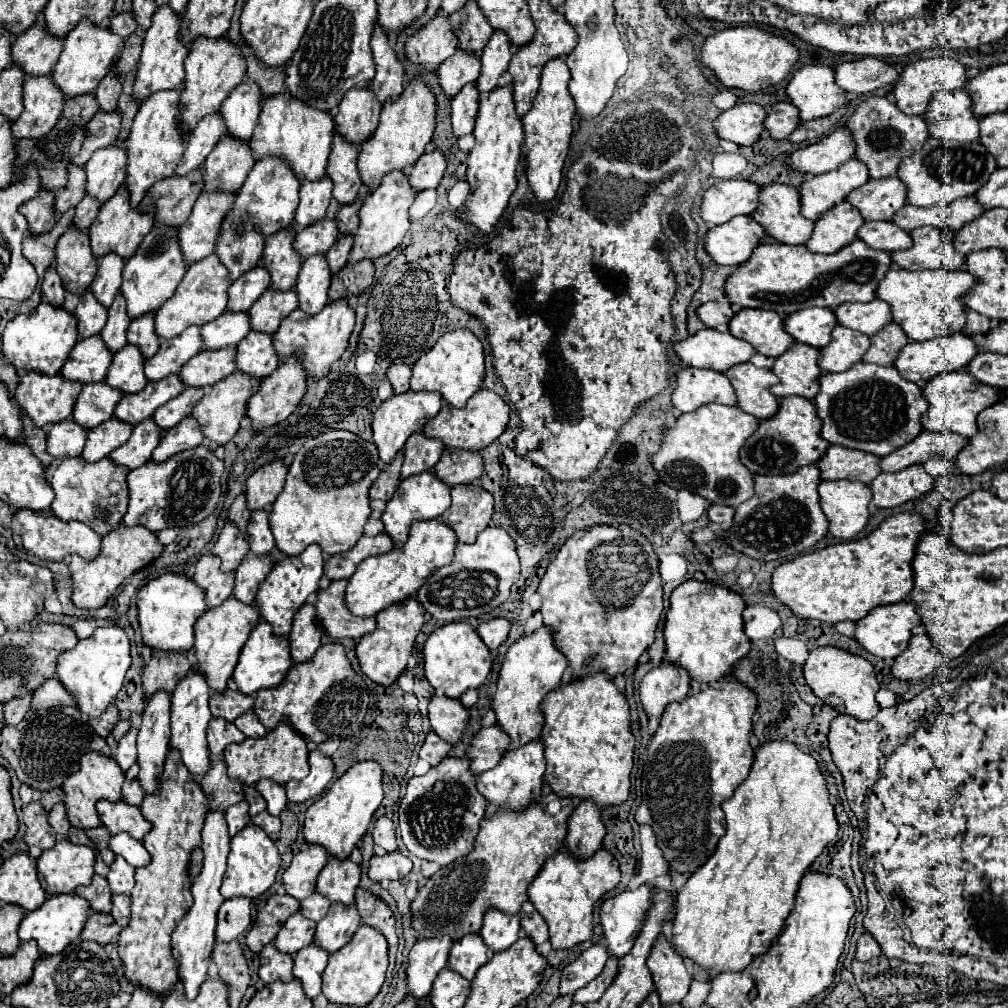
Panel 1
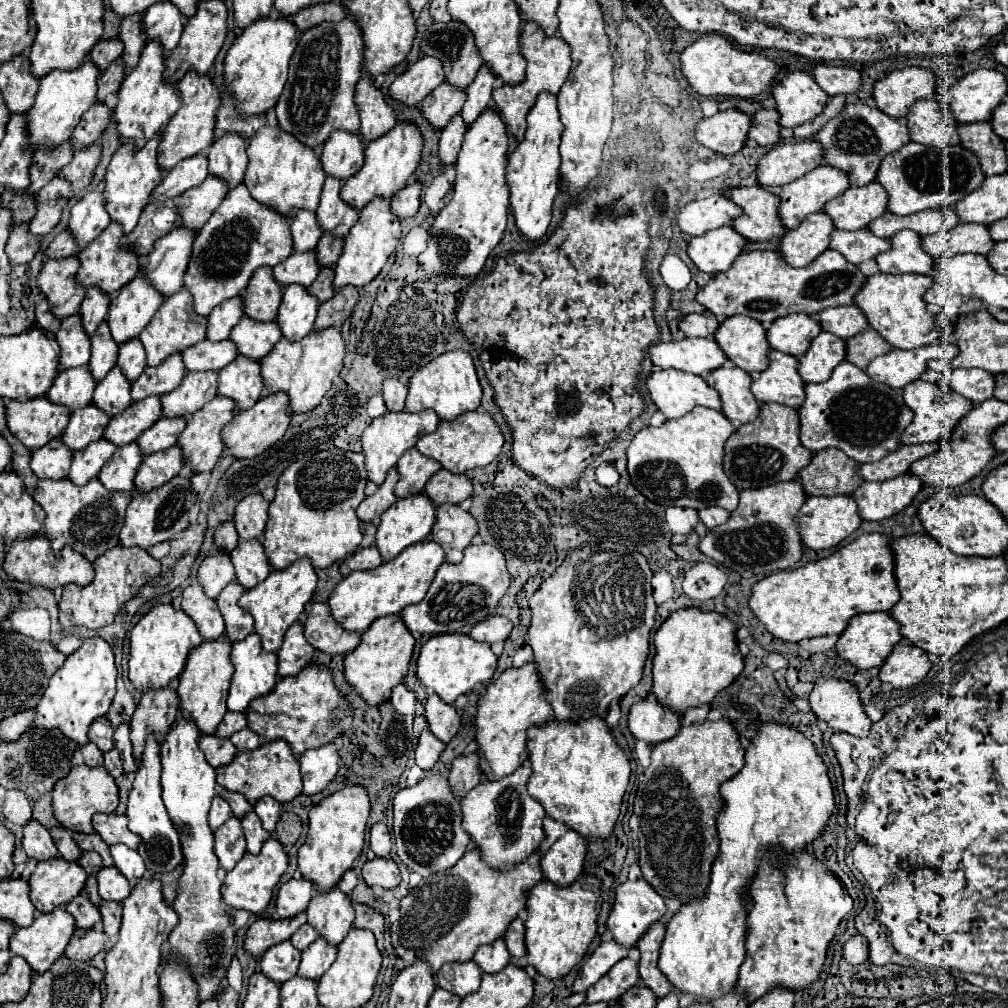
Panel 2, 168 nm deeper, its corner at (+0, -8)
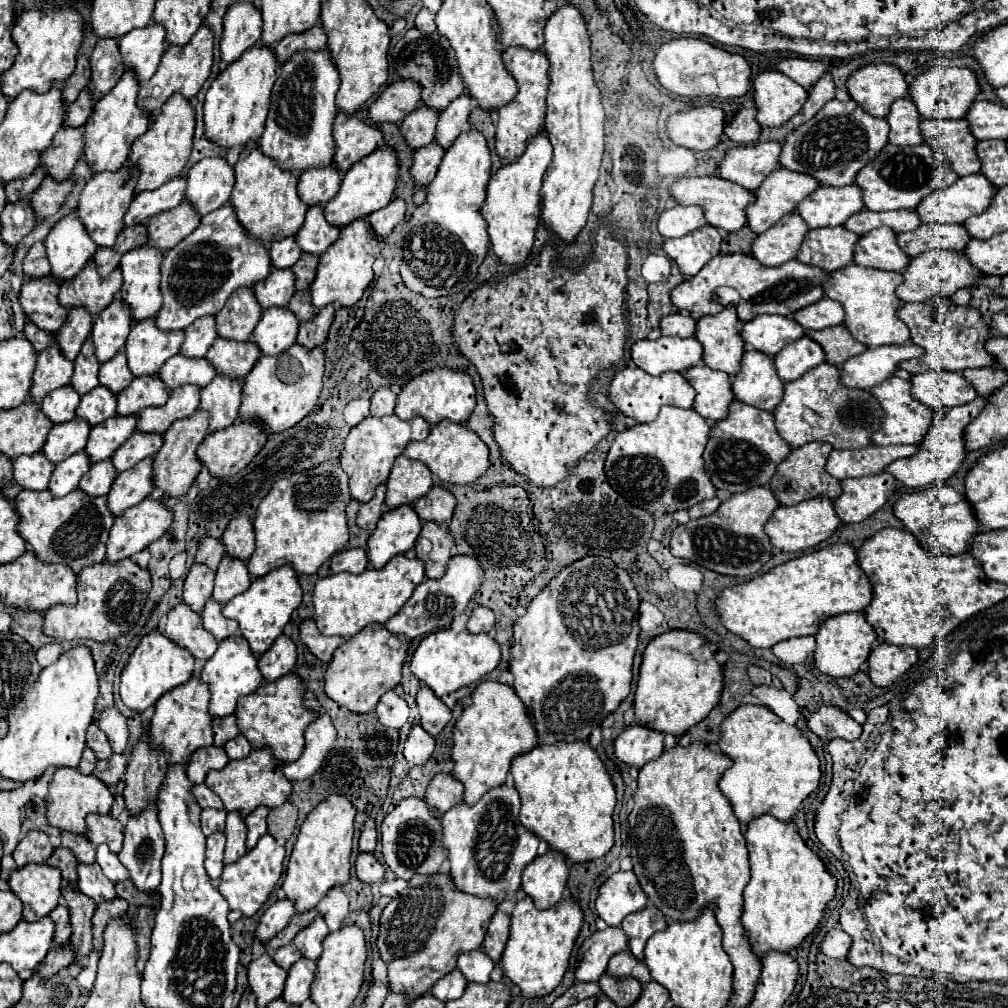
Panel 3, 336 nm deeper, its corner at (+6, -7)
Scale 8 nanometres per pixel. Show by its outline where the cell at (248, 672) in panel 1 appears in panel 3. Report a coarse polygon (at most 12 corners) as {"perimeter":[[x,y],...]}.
{"perimeter":[[229,637],[203,665],[209,713],[235,713],[261,685],[257,657]]}

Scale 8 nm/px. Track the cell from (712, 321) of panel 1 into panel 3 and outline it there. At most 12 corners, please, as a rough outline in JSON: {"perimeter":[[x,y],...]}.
{"perimeter":[[673,313],[661,319],[661,333],[695,337],[697,321]]}

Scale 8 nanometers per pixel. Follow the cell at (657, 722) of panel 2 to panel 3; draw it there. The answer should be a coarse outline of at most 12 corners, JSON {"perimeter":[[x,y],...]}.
{"perimeter":[[627,725],[615,739],[615,755],[645,765],[663,753],[665,735]]}

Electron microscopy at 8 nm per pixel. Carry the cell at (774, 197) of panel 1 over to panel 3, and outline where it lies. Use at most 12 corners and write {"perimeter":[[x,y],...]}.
{"perimeter":[[719,177],[671,185],[681,205],[701,205],[709,225],[735,233],[755,195]]}

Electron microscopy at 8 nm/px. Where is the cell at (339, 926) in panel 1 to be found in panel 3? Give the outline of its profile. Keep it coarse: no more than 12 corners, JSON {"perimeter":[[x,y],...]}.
{"perimeter":[[315,959],[295,961],[283,999],[301,1005],[315,979]]}

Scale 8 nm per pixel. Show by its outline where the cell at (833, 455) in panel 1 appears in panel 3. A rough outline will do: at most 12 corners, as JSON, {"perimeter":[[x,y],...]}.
{"perimeter":[[807,443],[777,467],[769,487],[781,505],[837,499],[825,471],[833,447]]}

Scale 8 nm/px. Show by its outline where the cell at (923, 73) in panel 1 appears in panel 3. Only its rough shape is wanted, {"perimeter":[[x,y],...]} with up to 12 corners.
{"perimeter":[[867,65],[847,89],[869,115],[887,117],[893,101],[909,97],[895,65]]}

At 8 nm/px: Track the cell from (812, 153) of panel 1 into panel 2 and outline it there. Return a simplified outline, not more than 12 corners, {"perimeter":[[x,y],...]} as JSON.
{"perimeter":[[815,140],[779,144],[759,160],[757,184],[785,186],[823,164]]}

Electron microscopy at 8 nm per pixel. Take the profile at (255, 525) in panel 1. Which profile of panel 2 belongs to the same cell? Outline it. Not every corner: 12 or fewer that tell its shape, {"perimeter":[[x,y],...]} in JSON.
{"perimeter":[[241,540],[229,556],[245,590],[271,572],[263,544]]}

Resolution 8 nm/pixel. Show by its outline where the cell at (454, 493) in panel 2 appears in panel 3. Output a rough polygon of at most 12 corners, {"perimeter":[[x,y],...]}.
{"perimeter":[[433,485],[413,505],[423,521],[447,523],[457,499]]}

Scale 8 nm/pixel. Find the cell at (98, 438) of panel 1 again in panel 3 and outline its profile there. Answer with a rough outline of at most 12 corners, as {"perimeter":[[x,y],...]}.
{"perimeter":[[85,451],[55,465],[49,491],[63,497],[79,487],[91,459]]}

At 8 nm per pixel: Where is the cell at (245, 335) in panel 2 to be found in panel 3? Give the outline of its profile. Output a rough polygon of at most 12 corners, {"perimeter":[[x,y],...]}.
{"perimeter":[[217,337],[207,359],[217,373],[243,379],[261,351],[253,339]]}

